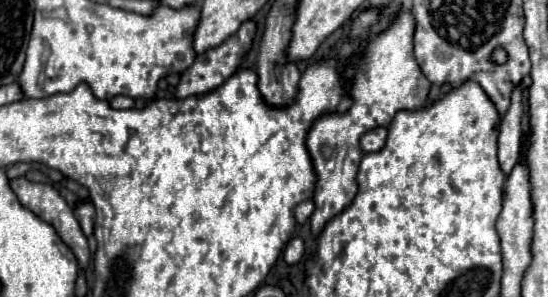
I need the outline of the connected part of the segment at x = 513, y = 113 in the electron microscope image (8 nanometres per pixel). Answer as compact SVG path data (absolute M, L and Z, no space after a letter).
M515 87L511 95L511 107L503 117L501 129L499 129L499 165L505 175L511 173L511 169L517 163L519 151L521 151L521 115L523 115L523 105L521 105L521 87Z

